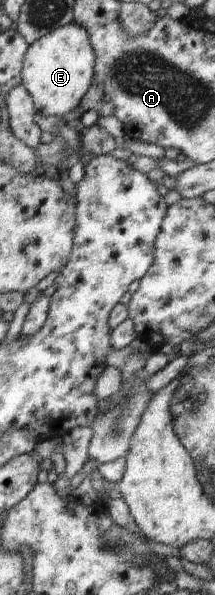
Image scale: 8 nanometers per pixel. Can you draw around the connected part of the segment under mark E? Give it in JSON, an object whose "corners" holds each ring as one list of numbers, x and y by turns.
{"corners":[[75,22,47,33,28,46,21,69,22,85,42,116,59,115,74,110,93,84,95,53,87,31]]}

